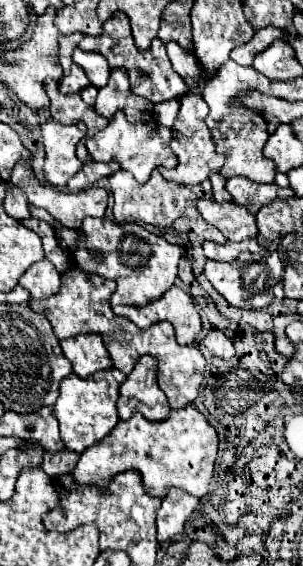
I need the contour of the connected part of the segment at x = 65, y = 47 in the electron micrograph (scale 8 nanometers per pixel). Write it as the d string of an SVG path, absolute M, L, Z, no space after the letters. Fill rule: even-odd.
M75 32L71 36L59 36L59 60L61 60L61 66L63 66L63 72L67 74L71 70L71 52L77 48L77 44L83 40L83 34L81 32Z

